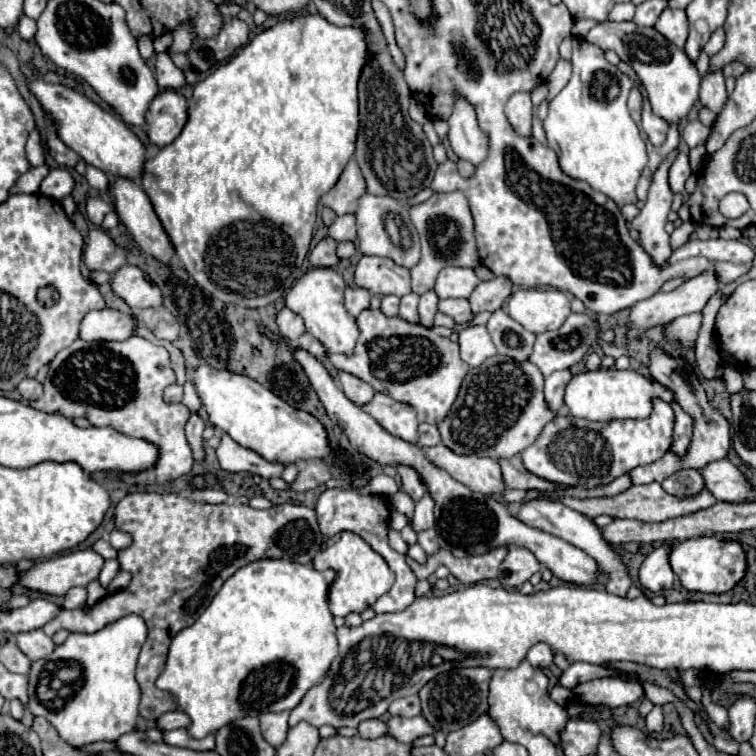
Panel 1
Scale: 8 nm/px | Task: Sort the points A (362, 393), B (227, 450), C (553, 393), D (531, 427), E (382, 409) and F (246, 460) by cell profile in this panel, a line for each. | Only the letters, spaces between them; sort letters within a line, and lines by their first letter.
A
B F
C
D
E

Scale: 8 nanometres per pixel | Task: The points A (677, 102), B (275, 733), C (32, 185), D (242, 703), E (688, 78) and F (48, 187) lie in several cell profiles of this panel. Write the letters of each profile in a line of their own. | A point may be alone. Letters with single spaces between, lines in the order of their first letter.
A E
B
C
D
F

